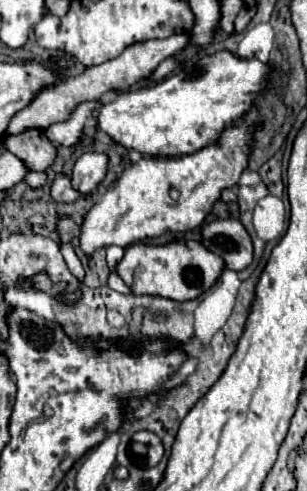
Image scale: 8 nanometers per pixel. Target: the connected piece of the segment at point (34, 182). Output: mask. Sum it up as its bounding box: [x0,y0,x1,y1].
[25,172,47,188]

